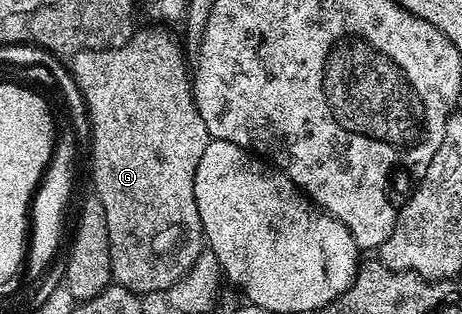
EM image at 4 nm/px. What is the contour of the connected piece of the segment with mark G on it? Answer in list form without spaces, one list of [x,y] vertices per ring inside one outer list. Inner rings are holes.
[[[146,27],[135,30],[134,36],[126,43],[118,43],[103,51],[76,51],[69,56],[68,66],[74,75],[75,83],[83,95],[86,103],[86,111],[90,121],[90,137],[88,149],[90,149],[90,163],[94,166],[93,194],[100,197],[104,205],[104,217],[108,221],[108,245],[110,246],[110,273],[113,282],[119,287],[126,287],[139,297],[154,295],[157,291],[169,292],[192,269],[196,260],[204,254],[204,236],[202,222],[200,221],[200,209],[194,200],[194,182],[196,181],[196,165],[200,165],[200,156],[204,149],[208,149],[211,138],[208,129],[204,126],[204,120],[194,104],[194,88],[192,86],[192,71],[186,67],[186,59],[182,56],[182,47],[166,31],[158,27]]]

